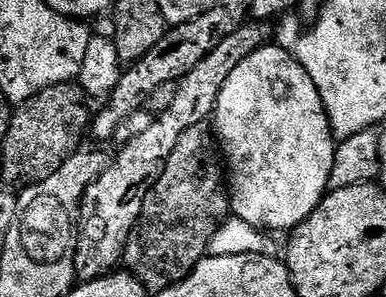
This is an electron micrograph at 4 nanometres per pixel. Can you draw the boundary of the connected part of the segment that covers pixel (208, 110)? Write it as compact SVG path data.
M246 22L242 28L235 30L235 34L229 35L224 42L219 42L219 46L215 46L215 50L211 50L211 54L207 54L207 58L203 58L203 62L199 62L199 66L195 66L195 70L191 70L191 74L187 74L180 80L177 85L175 102L171 102L171 106L167 106L167 110L154 119L157 121L150 128L145 128L138 136L131 137L129 145L117 157L114 155L110 159L100 178L91 182L91 186L87 186L85 196L81 199L81 233L75 254L75 270L78 281L98 280L101 276L108 276L122 263L127 252L126 244L129 235L141 216L144 199L159 182L160 175L163 174L168 159L171 158L172 150L179 143L180 136L189 127L204 125L208 121L208 116L210 119L216 113L217 99L223 90L223 82L227 82L227 78L231 78L231 70L235 70L235 66L239 66L239 62L246 60L252 52L266 47L268 40L265 39L268 36L270 39L271 36L269 27L270 25L265 22Z

